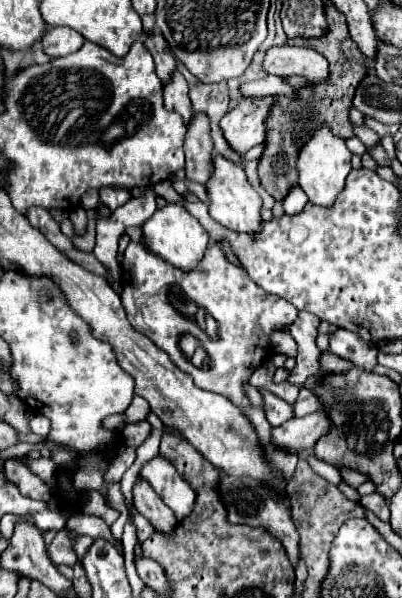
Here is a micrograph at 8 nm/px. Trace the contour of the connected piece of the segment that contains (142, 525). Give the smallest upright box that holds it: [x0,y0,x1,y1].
[131,508,153,542]

